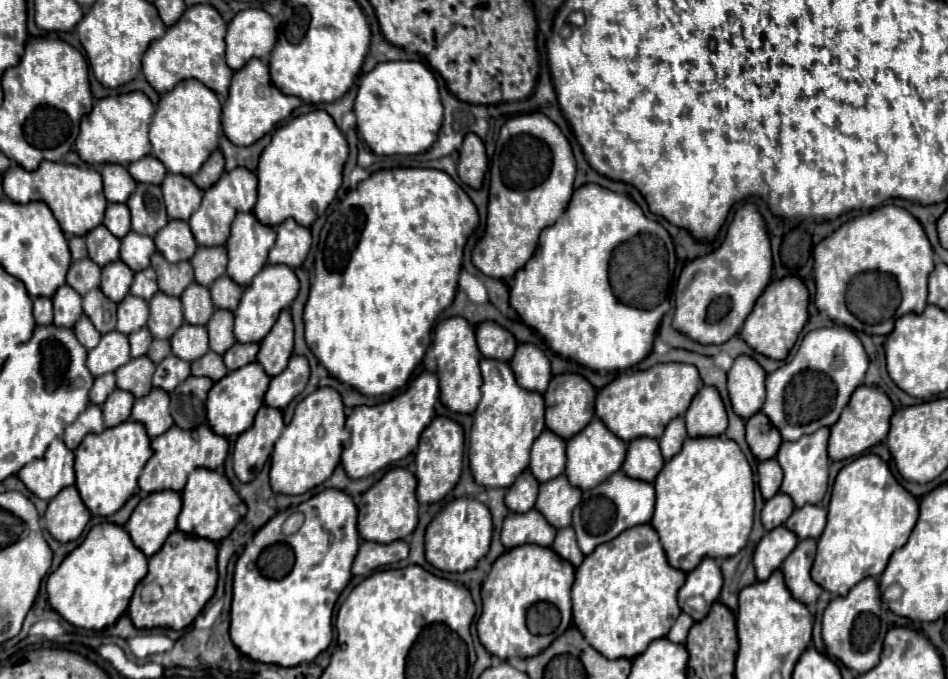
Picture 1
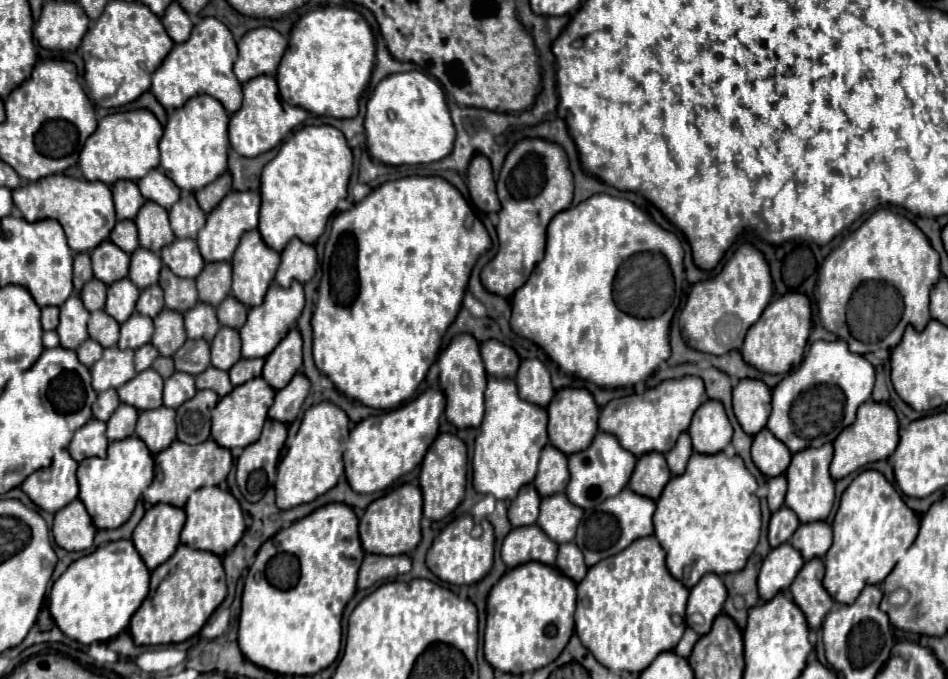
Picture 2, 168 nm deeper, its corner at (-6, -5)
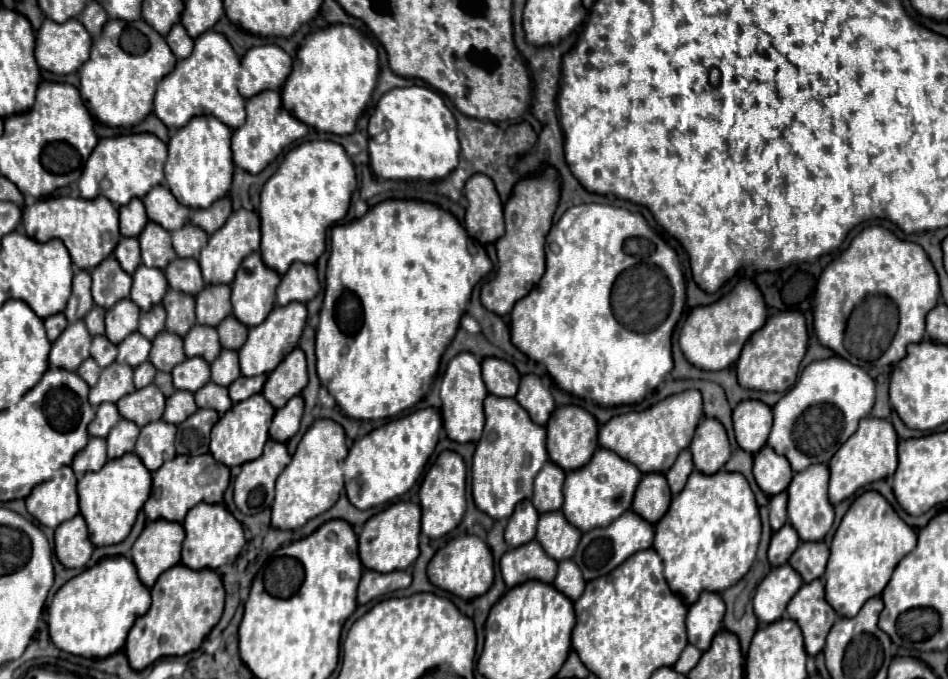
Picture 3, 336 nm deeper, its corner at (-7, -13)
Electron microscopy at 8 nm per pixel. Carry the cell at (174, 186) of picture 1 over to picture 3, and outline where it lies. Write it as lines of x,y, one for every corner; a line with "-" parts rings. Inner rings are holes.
187,222
183,228
171,232
173,238
173,248
177,256
181,258
197,258
201,246
207,242
207,232
191,222

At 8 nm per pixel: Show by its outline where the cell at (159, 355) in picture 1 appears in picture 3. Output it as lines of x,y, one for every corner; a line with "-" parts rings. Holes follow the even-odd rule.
157,372
155,384
159,386
159,390
161,390
165,396
171,396
171,394
175,392
175,386
173,386
173,380
171,380
171,374
167,374
167,372

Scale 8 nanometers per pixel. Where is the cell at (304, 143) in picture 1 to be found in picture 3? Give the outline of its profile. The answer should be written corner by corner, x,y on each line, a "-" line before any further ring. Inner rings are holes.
309,140
291,148
261,190
259,218
263,262
279,274
285,274
293,262
315,264
325,252
327,230
347,214
355,186
357,176
353,162
341,144

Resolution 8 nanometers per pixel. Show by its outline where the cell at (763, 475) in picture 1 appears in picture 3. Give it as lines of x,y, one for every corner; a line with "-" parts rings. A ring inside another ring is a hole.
779,492
771,496
769,520
771,520
773,530
779,530
787,522
787,492

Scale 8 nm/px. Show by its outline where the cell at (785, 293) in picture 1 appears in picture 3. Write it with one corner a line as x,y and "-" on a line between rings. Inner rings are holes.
787,310
771,316
767,324
761,330
757,330
743,346
743,352
737,360
739,384
763,392
789,390
797,380
799,364
807,350
807,340
809,340
807,322
799,310

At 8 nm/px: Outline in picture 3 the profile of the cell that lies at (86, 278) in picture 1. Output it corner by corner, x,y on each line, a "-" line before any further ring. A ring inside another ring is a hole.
93,306
91,312
85,316
85,324
87,324
87,330
91,336
97,336
97,334
103,334
105,332
105,308
101,306

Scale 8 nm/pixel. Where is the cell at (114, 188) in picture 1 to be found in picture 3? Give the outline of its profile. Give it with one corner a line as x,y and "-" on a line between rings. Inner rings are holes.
133,198
129,204
119,208
119,224
123,236
137,238
137,234
141,234
141,230
145,228
145,222
147,222
147,214
139,198

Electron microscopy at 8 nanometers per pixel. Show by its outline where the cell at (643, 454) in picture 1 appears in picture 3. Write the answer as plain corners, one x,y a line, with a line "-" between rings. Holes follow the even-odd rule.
649,472
643,474
631,508
637,510
641,518
655,524
657,518
661,518
661,514
665,514
665,510
669,508
669,502
671,502
671,490
665,476
661,472

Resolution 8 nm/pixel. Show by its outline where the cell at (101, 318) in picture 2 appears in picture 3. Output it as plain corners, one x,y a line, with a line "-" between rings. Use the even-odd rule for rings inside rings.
105,334
93,336
91,356
97,360
97,364
101,368
105,368
105,366
109,366
109,362
113,362
117,358
117,346

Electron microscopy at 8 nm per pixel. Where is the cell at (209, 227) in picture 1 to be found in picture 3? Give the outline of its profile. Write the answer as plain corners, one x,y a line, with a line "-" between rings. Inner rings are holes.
245,208
235,210
227,218
227,222
209,236
209,242
201,250
199,266
201,266
201,272
203,272
205,282
207,284
209,282
225,282
225,284
231,284
233,282
233,274
237,272
241,260
245,256
249,256
251,252
257,252
259,250
259,240
261,240
261,232
259,232
259,216
257,216
257,212
245,210

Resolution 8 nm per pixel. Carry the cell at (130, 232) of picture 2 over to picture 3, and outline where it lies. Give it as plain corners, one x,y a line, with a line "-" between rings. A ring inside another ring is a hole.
121,238
113,254
127,274
133,274
133,270
141,264
141,250
137,238

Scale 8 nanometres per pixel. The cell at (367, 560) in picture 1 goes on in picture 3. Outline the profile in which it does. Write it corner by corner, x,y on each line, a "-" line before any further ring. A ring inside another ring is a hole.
365,570
359,590
357,590
357,600
359,600
359,604
367,604
369,600
373,600
377,596
407,588
409,584
411,584
411,576
403,570
395,570
395,572
387,572
387,574
381,574
375,570

